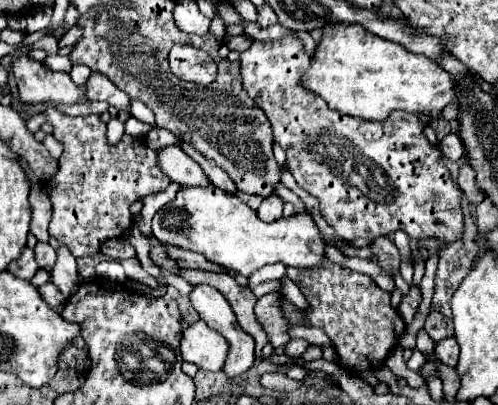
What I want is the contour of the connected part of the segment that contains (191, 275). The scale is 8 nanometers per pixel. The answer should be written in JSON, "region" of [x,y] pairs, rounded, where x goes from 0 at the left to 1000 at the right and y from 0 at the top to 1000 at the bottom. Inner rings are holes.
{"region":[[[363,664],[363,684],[371,684],[384,704],[420,704],[432,709],[468,758],[476,793],[488,817],[496,817],[512,837],[512,877],[524,877],[524,862],[540,847],[540,832],[528,812],[528,802],[512,783],[512,748],[516,733],[500,709],[484,709],[468,679],[460,674],[420,674],[420,669],[384,669]]]}

